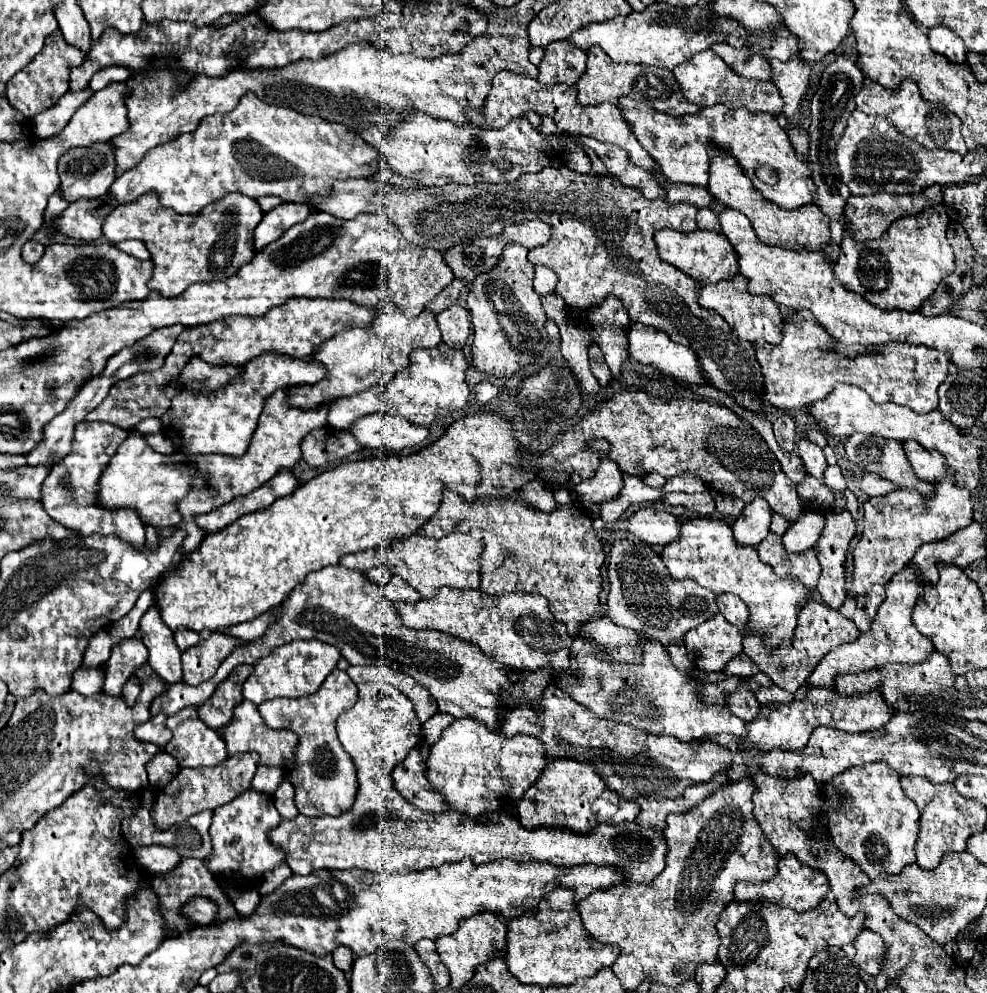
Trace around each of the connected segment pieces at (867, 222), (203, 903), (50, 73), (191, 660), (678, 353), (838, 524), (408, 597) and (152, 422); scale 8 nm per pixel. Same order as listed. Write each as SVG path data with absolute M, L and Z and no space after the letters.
M927 188L921 194L911 194L911 196L895 196L895 194L887 194L887 192L879 192L875 196L849 196L845 210L843 210L843 218L845 218L845 228L847 232L857 240L875 240L879 238L889 226L891 222L895 222L901 216L909 216L915 212L921 212L923 208L937 204L939 198L939 190L937 188Z
M193 900L185 914L195 924L211 924L215 918L215 904L211 904L211 900Z
M55 30L51 36L47 36L43 50L21 70L17 72L9 82L7 82L7 98L13 108L23 112L23 116L33 118L43 110L49 110L59 102L59 98L67 92L67 76L69 68L79 66L85 60L87 52L81 48L71 46L65 38L63 32Z
M211 632L207 640L201 640L201 644L191 646L183 652L181 682L187 686L197 686L209 680L217 672L219 664L241 644L247 642L225 632Z
M631 322L629 328L627 328L627 342L629 342L627 346L629 346L629 358L631 360L635 360L635 362L639 362L643 366L653 366L663 376L687 382L691 386L709 384L709 380L703 376L699 356L691 348L687 348L687 346L683 346L679 342L673 342L663 330L657 330L657 328L639 324L639 322Z
M825 512L823 536L817 542L817 556L821 562L821 578L817 590L823 598L823 604L837 610L847 598L843 562L847 554L847 544L855 534L855 522L849 512Z
M393 576L391 580L389 580L389 584L387 586L383 586L383 594L387 596L387 600L391 600L393 604L397 604L397 602L415 602L415 600L419 600L421 596L419 596L419 592L415 590L415 588L411 588L401 576Z
M147 418L147 420L143 420L143 422L137 424L137 430L139 432L145 432L145 434L161 432L161 420L159 418Z

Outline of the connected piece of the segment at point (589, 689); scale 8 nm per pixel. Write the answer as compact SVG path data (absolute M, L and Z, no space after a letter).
M581 638L573 642L571 650L575 652L575 668L579 668L581 676L561 676L557 684L559 688L567 690L575 702L583 704L601 718L629 724L651 734L667 734L681 742L691 742L723 732L739 738L747 736L747 724L737 716L727 714L721 704L705 704L693 686L693 676L679 672L667 656L667 650L653 638L643 644L645 654L641 666L603 664L595 658L597 652Z

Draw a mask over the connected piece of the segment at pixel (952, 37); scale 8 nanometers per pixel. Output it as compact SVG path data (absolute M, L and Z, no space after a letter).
M935 26L929 30L929 44L935 52L941 52L943 56L947 56L951 62L965 62L965 54L967 48L963 44L963 40L951 32L951 28L947 26Z

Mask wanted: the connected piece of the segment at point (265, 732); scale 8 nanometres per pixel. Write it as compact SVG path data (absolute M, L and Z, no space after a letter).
M243 700L235 712L233 712L233 720L231 724L227 724L225 728L221 728L219 732L223 732L223 740L227 744L227 752L229 754L237 754L237 752L251 752L255 750L261 760L259 764L269 764L269 766L277 766L281 768L285 774L291 774L291 770L295 768L295 752L299 746L299 738L295 732L291 730L271 730L263 718L257 712L257 706L249 700Z

